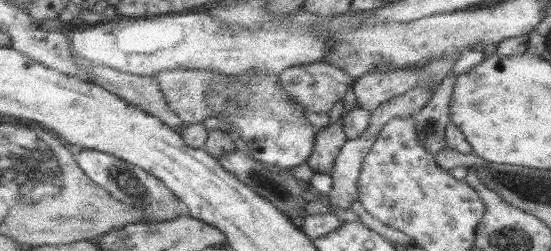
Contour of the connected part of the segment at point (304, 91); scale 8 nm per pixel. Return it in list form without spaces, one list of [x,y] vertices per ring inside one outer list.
[[[327,61],[312,62],[291,66],[291,69],[279,76],[283,90],[289,91],[300,104],[305,104],[313,112],[331,112],[335,104],[347,96],[349,88],[354,87],[357,82],[347,71],[333,66]]]

